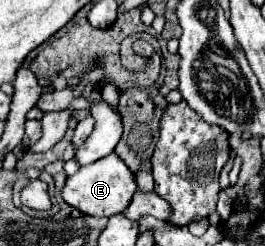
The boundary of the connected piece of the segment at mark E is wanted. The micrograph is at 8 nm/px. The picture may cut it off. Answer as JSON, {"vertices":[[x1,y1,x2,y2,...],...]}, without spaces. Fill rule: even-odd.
{"vertices":[[113,152,89,166,81,166,77,174,69,176,63,198,67,204,75,206,77,210,89,214,89,216,113,216,123,212,129,206,129,200,133,198,133,192,137,190,135,174,127,168,127,164]]}

